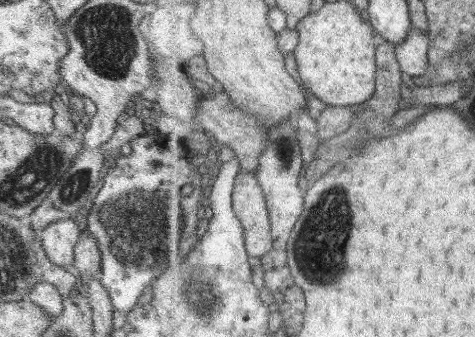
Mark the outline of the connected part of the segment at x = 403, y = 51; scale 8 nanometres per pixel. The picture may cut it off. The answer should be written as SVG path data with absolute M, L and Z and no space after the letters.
M415 25L411 37L405 43L398 45L398 59L401 61L404 72L411 76L427 74L431 65L432 39L421 27Z

